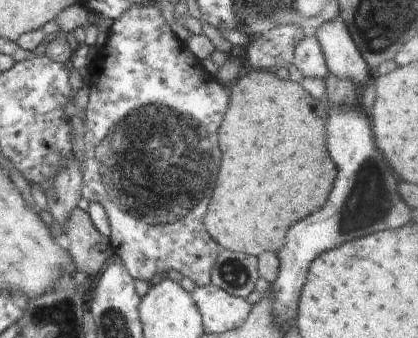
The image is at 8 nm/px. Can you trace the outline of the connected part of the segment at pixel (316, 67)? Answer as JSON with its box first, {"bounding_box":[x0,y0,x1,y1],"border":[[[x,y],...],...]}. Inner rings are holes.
{"bounding_box":[293,33,328,79],"border":[[[307,33],[294,49],[293,64],[300,69],[305,77],[311,76],[324,79],[328,72],[321,42],[315,36]]]}

